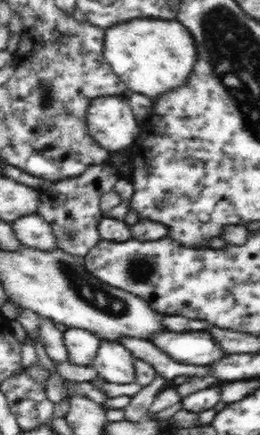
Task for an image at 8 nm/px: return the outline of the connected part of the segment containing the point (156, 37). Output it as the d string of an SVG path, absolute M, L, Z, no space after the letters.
M176 18L172 21L156 21L156 19L128 20L126 25L113 25L105 28L104 42L104 58L106 63L111 66L114 74L118 75L119 80L122 80L128 89L132 89L136 93L142 93L153 101L162 97L162 95L168 95L174 89L184 87L188 83L189 77L192 76L190 71L194 71L194 67L197 65L197 44L194 41L193 34Z

